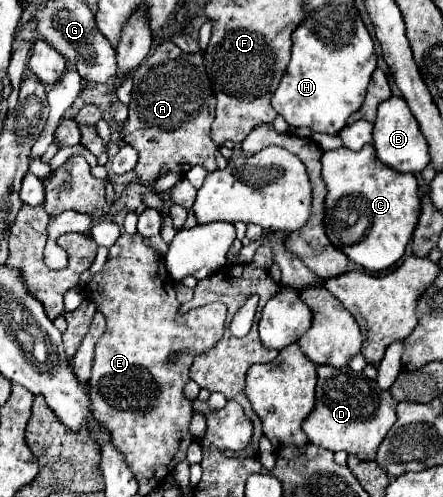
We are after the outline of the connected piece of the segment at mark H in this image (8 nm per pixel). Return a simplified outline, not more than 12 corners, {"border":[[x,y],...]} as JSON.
{"border":[[361,17],[325,45],[309,21],[291,35],[271,107],[291,127],[337,135],[377,67]]}

